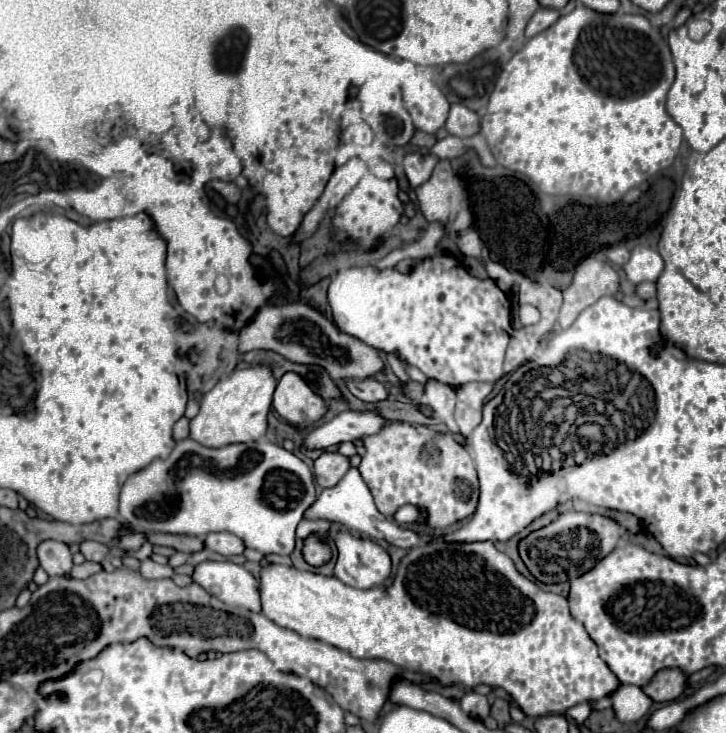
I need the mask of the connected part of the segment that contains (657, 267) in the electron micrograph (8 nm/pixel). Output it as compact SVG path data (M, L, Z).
M635 247L631 251L629 261L623 267L627 279L635 285L645 281L657 281L657 277L663 271L663 259L661 255L651 247Z

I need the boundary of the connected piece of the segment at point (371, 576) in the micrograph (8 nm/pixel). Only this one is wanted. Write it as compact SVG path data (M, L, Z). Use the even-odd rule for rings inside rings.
M337 531L333 543L339 551L335 577L349 587L371 589L381 585L391 573L391 559L383 547L369 539L353 537L349 531Z

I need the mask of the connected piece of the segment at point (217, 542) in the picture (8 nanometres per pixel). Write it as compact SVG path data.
M209 533L205 539L205 547L221 553L225 557L243 555L243 551L245 551L243 541L239 541L239 537L235 537L233 533Z

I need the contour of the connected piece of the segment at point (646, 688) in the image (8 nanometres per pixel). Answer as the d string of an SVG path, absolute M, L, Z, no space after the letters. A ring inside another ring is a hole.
M659 669L651 677L647 685L643 685L643 693L655 703L669 703L679 699L689 687L689 675L681 669Z

